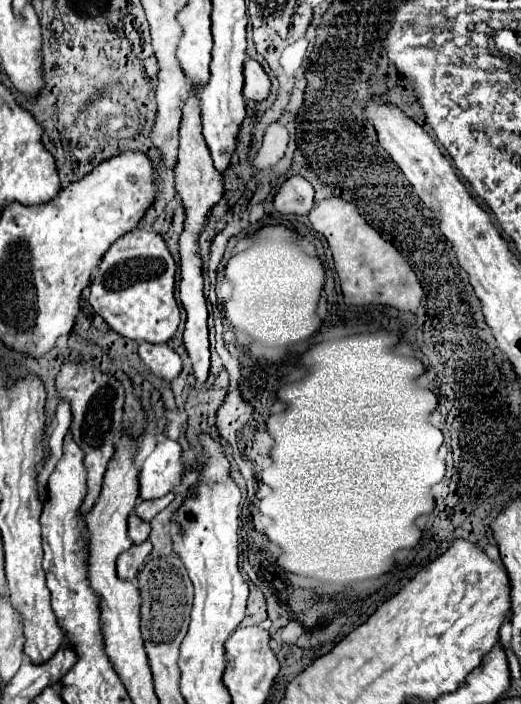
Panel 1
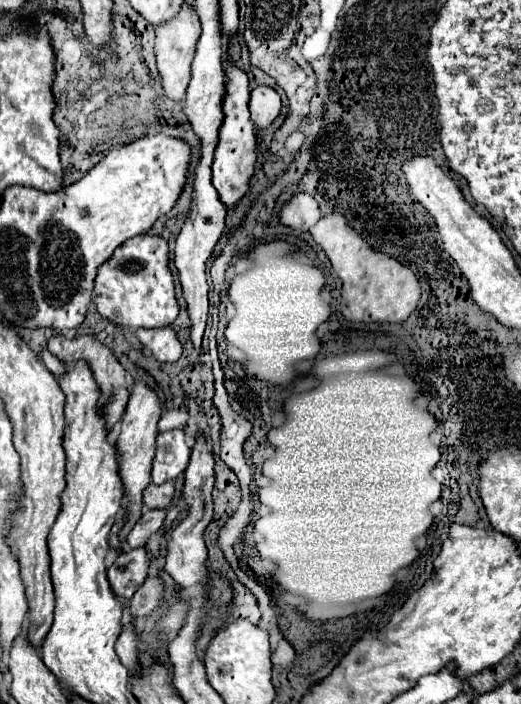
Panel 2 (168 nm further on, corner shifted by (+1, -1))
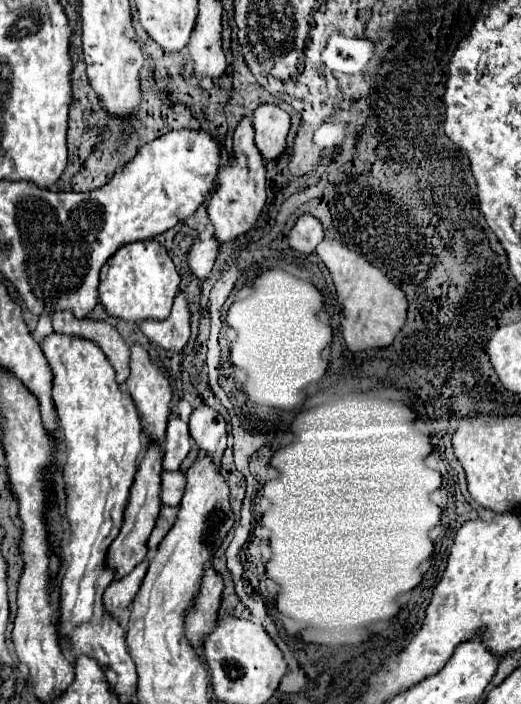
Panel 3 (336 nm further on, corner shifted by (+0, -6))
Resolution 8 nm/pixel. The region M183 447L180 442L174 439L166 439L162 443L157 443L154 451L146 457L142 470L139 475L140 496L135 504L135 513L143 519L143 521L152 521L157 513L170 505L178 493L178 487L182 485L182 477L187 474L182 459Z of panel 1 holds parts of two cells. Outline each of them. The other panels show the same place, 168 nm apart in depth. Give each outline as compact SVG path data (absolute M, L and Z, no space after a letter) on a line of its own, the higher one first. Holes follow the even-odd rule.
M174 439L157 443L146 457L139 475L139 500L157 499L168 493L178 493L182 477L187 474L182 459L183 447Z
M171 492L157 499L137 500L134 511L143 521L152 521L152 518L157 513L160 513L162 509L170 505L170 502L174 500L176 495L177 493Z

